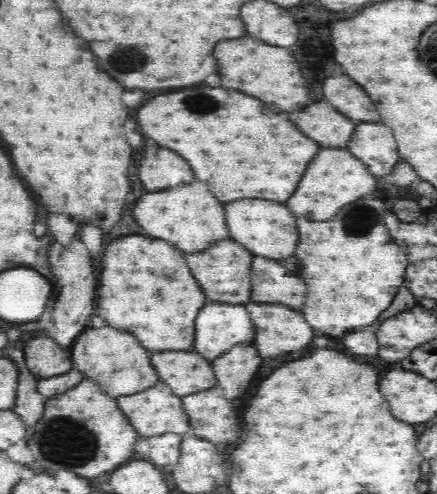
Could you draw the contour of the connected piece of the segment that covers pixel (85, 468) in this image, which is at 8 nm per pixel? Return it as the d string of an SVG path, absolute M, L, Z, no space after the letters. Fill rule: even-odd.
M84 378L68 390L45 399L41 417L33 424L32 434L25 441L33 457L46 468L48 465L52 467L52 464L58 464L65 470L70 470L82 477L105 478L105 475L110 474L112 470L130 462L139 438L134 427L117 407L115 399L104 394L94 381Z

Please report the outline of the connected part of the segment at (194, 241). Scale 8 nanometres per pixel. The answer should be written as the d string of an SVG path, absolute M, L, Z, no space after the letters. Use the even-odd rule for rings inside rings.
M194 180L186 186L144 192L146 194L138 196L138 200L134 202L130 214L132 214L134 222L144 232L148 232L150 238L162 238L168 244L172 244L178 250L188 252L188 254L198 252L198 250L206 250L212 242L228 238L226 226L224 226L224 216L222 216L222 206L210 194L206 184Z

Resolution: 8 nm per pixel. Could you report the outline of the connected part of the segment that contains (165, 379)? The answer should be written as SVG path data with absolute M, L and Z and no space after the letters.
M163 350L148 352L151 367L158 380L168 385L176 396L186 396L212 388L216 384L215 374L209 360L194 350Z

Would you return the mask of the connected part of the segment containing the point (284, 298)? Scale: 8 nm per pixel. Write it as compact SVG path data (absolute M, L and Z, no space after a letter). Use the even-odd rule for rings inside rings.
M254 258L250 268L250 284L250 301L280 303L301 312L306 292L304 280L292 276L292 272L280 262L268 258Z

